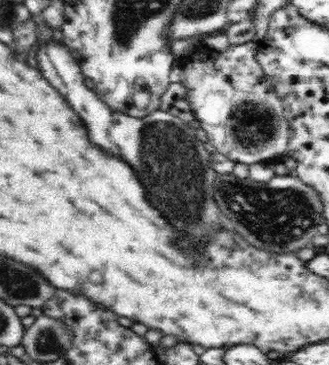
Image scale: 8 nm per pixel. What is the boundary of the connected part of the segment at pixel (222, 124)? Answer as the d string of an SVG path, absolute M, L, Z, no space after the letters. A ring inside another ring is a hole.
M250 41L236 46L230 45L226 50L215 51L203 59L191 60L181 64L183 69L181 80L186 87L188 100L190 101L192 112L195 114L196 124L201 130L202 136L205 140L208 140L212 146L214 146L217 152L224 154L235 163L238 162L247 165L254 164L254 162L275 161L277 159L281 159L286 155L287 144L289 141L289 124L284 116L282 103L278 98L278 95L276 95L274 85L272 85L267 75L263 74L262 67L258 64L257 58L254 57L254 54L256 54L256 45L254 45L254 41Z

